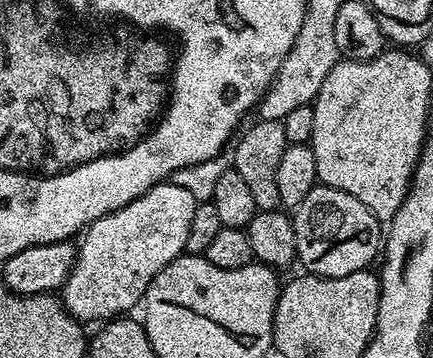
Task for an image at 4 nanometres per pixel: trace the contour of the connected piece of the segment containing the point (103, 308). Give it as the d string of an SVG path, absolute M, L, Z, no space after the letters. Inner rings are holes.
M164 181L151 187L145 193L141 193L141 197L129 201L129 205L108 215L102 215L82 232L77 243L75 264L61 288L63 308L74 319L84 325L90 325L94 319L110 321L126 316L130 307L138 308L142 304L143 295L149 289L153 277L157 277L157 273L161 273L165 265L184 254L197 198L195 199L189 188L175 182Z

